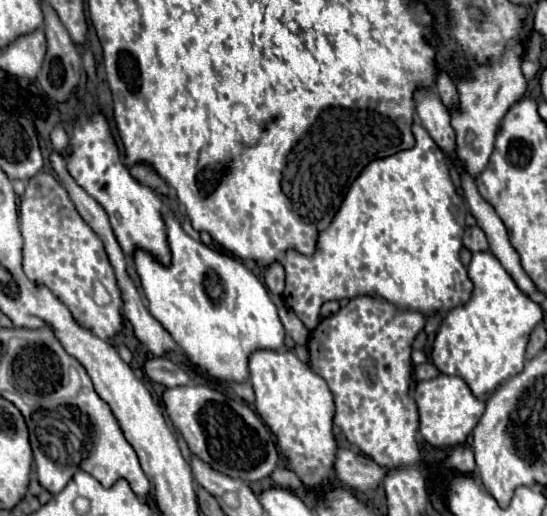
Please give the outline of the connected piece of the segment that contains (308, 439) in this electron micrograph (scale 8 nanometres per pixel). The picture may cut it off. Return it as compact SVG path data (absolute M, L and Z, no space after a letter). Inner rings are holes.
M258 349L250 355L248 369L250 383L256 395L254 407L262 421L278 437L278 445L286 455L290 469L310 489L318 487L320 483L328 483L328 479L334 477L332 465L336 441L332 435L334 401L326 381L316 375L306 363L302 363L290 349Z

